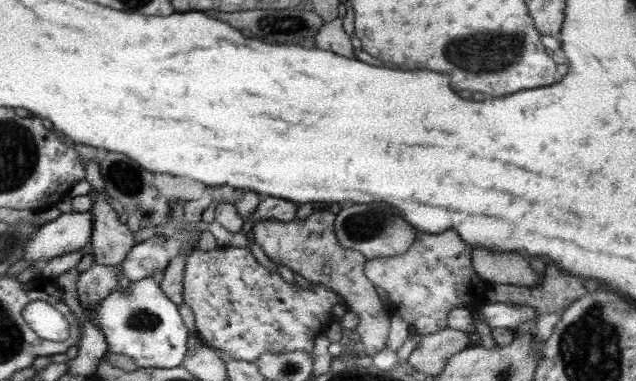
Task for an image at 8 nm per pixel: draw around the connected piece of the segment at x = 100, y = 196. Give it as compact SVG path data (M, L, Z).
M89 161L87 165L84 166L84 169L84 179L88 181L92 187L93 208L91 208L91 213L93 213L93 222L90 238L90 243L93 248L92 254L98 264L119 266L123 258L129 253L129 250L137 243L136 237L134 237L132 230L127 224L123 225L123 223L121 223L119 215L107 202L107 188L105 188L105 182L103 182L103 175L100 173L100 163Z

